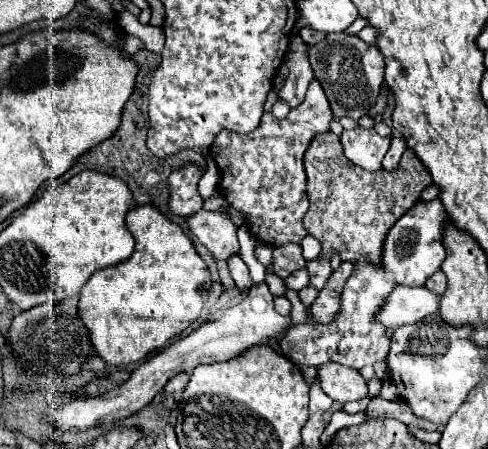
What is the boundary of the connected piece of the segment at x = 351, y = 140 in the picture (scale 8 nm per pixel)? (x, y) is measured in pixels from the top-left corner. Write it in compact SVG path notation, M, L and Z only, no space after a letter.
M351 129L343 131L339 137L343 145L343 155L353 163L367 171L381 169L381 159L385 157L391 139L381 137L375 129Z

